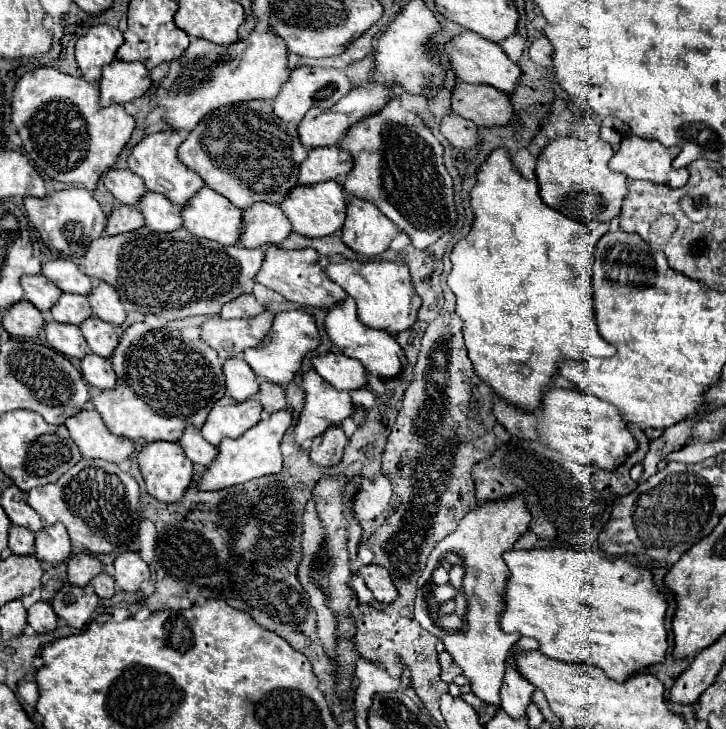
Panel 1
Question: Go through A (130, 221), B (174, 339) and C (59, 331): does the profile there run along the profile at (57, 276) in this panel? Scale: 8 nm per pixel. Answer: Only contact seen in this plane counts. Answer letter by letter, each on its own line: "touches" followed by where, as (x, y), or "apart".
A: apart
B: apart
C: apart

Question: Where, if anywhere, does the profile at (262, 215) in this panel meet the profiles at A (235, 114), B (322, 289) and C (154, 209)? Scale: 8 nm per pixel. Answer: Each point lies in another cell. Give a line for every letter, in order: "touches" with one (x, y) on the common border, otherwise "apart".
A: touches (261, 201)
B: touches (271, 244)
C: apart

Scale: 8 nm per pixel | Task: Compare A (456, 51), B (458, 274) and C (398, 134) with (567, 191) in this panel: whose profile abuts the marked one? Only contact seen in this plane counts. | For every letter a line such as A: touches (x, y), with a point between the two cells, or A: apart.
A: apart
B: touches (563, 213)
C: apart

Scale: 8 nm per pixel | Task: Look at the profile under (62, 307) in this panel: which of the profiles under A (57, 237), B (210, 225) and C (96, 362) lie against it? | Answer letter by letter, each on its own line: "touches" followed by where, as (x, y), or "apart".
A: apart
B: apart
C: apart

